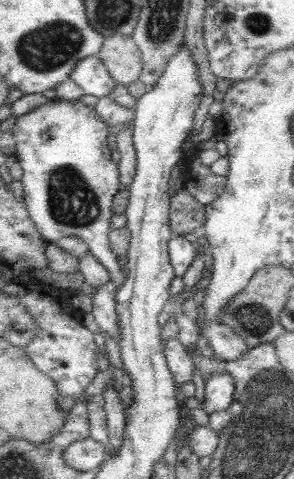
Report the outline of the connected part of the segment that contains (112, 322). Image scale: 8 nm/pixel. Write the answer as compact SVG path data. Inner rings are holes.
M112 281L103 288L95 288L97 293L92 298L92 312L98 326L108 333L115 341L123 339L123 330L116 310L118 288Z

